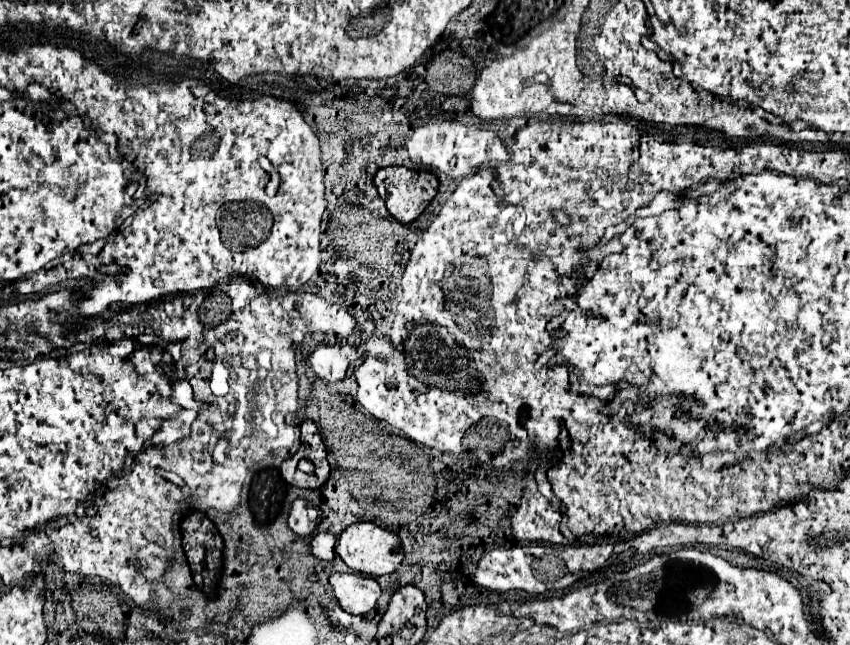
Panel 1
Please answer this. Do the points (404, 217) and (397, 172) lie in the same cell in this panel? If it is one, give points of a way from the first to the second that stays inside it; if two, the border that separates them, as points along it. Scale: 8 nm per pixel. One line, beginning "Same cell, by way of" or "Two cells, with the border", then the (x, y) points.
Same cell, by way of (403, 215), (403, 204)

